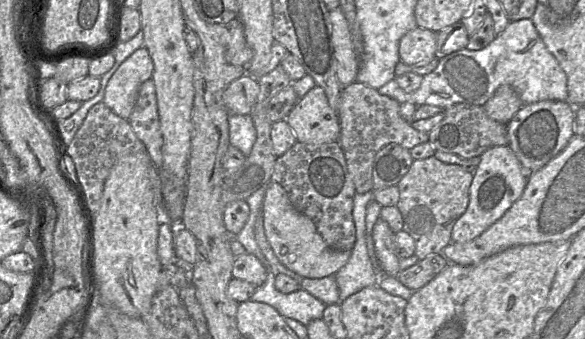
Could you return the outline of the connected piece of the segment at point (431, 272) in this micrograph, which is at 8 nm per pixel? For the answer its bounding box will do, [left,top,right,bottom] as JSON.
[397,254,448,291]

